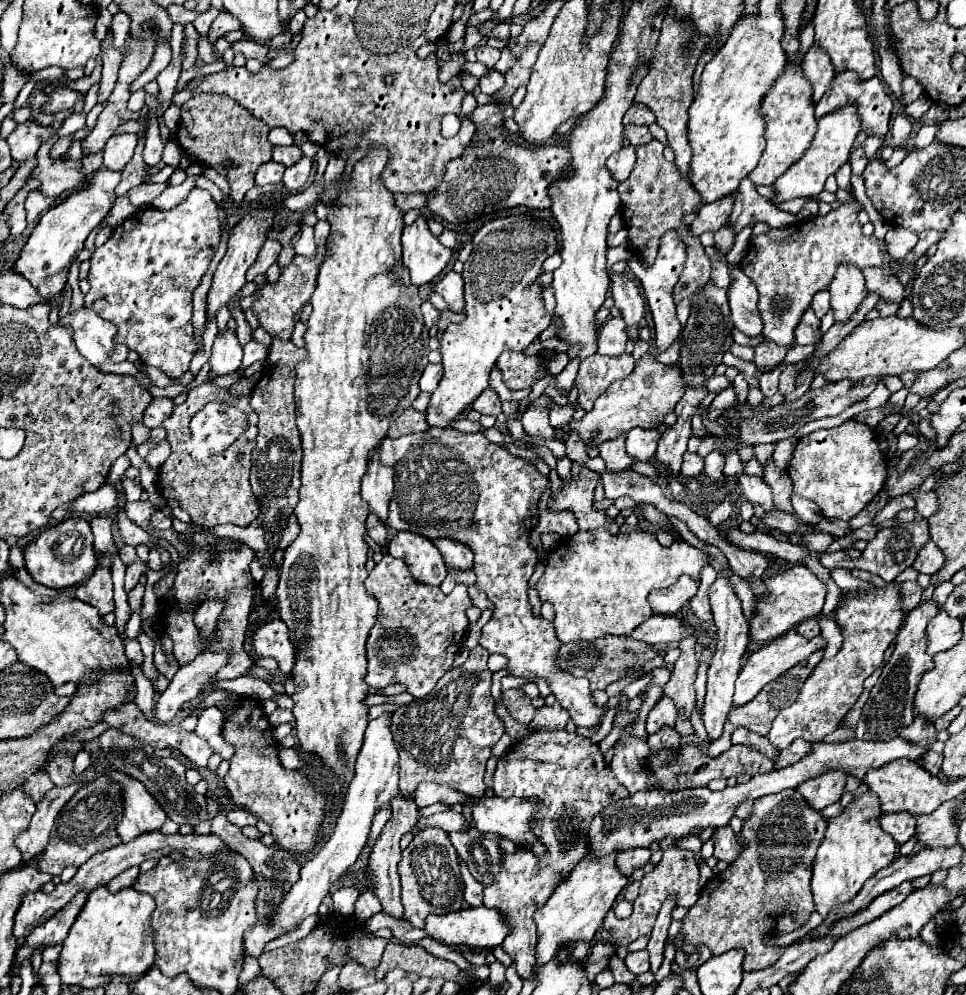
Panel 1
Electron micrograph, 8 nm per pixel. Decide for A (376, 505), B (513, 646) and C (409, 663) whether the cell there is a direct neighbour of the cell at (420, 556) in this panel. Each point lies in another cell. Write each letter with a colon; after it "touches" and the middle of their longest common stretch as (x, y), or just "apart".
A: apart
B: touches (417, 534)
C: touches (410, 572)

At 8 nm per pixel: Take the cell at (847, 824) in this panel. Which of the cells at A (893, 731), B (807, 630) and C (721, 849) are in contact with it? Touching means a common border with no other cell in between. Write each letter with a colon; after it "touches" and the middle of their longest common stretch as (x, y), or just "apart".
A: apart
B: apart
C: apart

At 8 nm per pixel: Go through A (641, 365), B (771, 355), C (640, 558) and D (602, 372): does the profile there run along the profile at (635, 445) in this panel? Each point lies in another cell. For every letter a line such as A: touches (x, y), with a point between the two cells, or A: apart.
A: touches (641, 427)
B: apart
C: apart
D: apart

